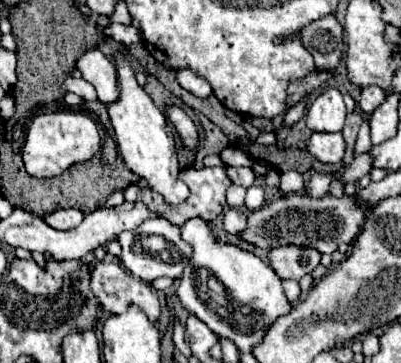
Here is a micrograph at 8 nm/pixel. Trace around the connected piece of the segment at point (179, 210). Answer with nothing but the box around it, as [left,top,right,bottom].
[167,167,233,225]

